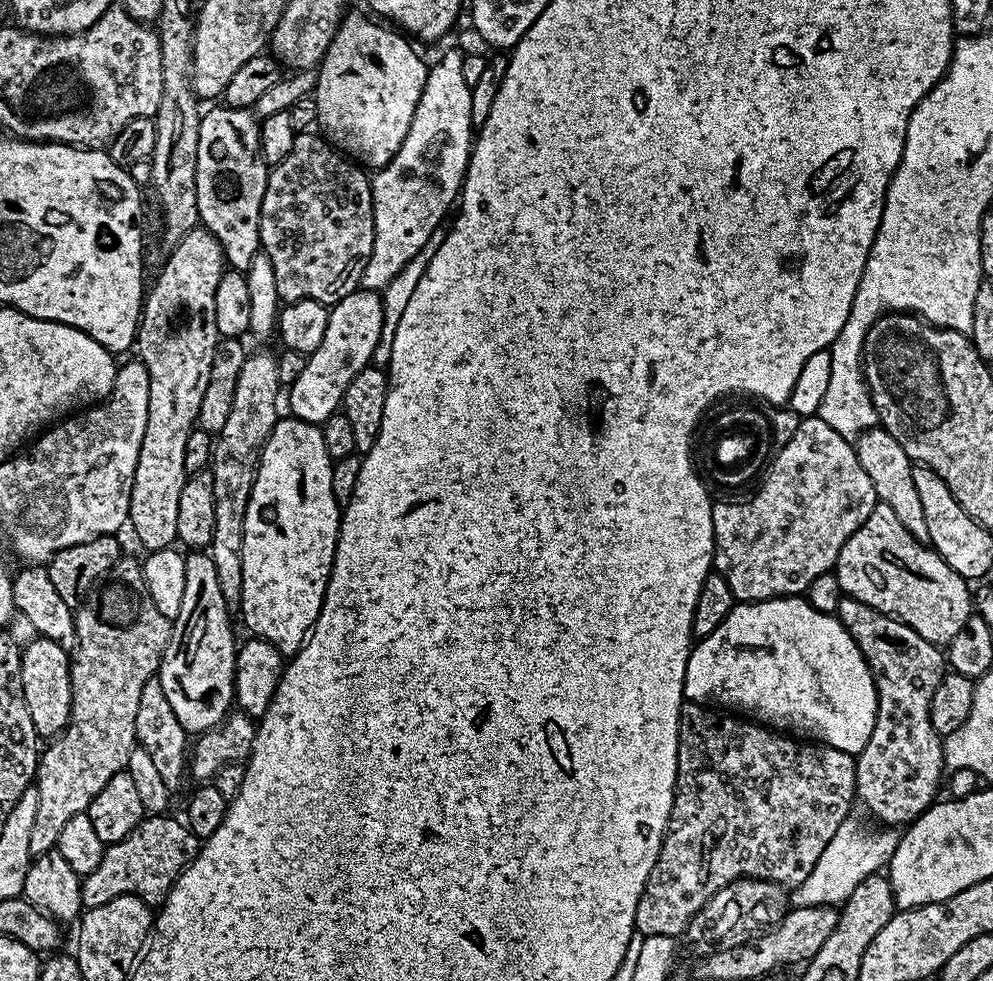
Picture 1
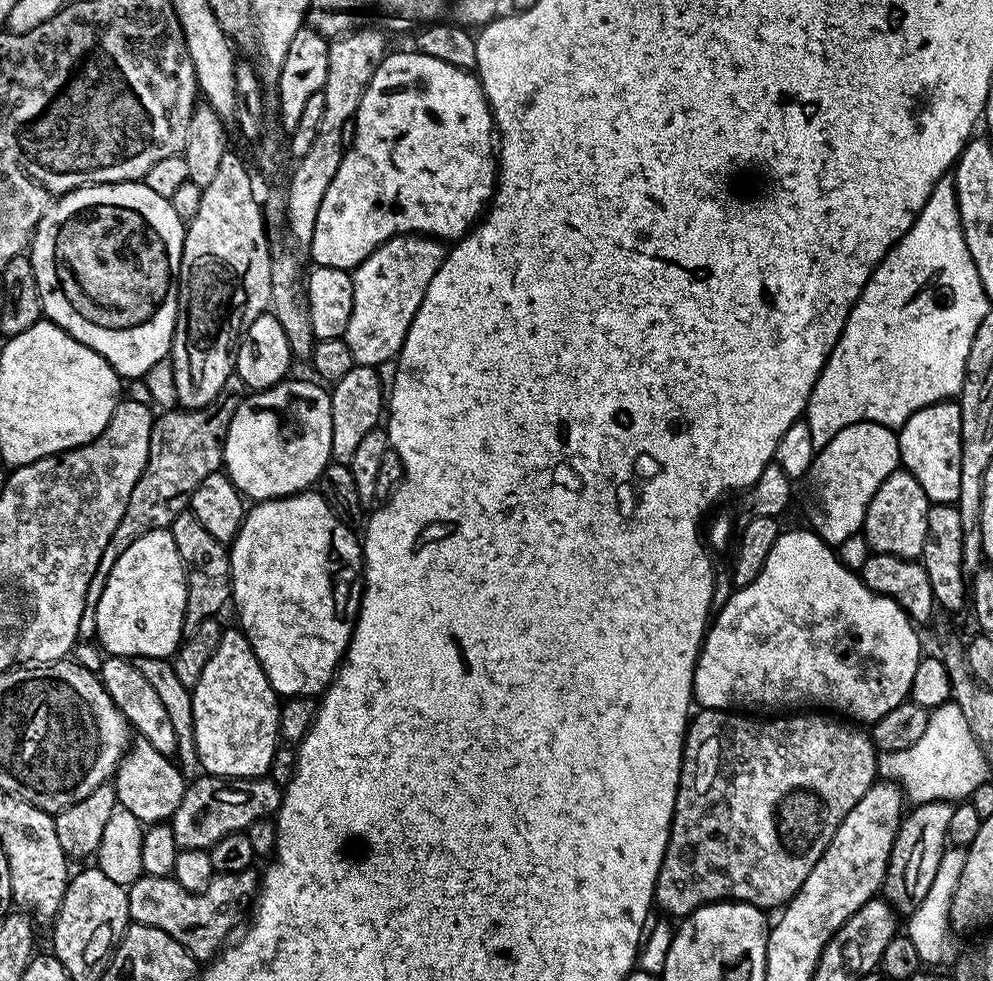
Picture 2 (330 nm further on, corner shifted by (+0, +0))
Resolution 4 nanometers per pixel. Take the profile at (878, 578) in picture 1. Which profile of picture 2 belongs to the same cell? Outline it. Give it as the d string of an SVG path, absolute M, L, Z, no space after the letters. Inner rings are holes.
M897 470L878 486L874 498L870 498L870 506L866 506L866 518L862 534L868 547L873 552L882 554L898 554L902 558L915 560L922 554L922 546L926 542L926 518L930 501L926 490L918 486L918 478L914 474Z

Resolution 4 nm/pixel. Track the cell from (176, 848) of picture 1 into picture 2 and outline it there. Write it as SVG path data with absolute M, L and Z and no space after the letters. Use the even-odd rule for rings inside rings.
M255 867L234 874L221 872L202 892L186 890L172 876L139 876L128 889L128 918L133 924L154 926L166 930L174 942L178 942L197 962L208 962L225 947L224 939L232 928L232 919L242 912L240 896L248 888L258 888L258 872Z

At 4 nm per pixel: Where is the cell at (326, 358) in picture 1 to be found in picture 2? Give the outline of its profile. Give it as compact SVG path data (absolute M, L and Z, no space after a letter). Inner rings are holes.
M292 379L245 395L230 422L222 468L249 501L277 500L311 489L332 460L329 389L315 379Z

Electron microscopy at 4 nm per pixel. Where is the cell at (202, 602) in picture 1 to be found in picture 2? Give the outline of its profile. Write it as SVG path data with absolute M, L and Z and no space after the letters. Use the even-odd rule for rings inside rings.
M225 627L218 648L210 654L210 662L202 670L202 678L191 688L194 702L194 742L200 755L200 767L209 776L251 778L268 776L272 759L280 743L281 697L270 686L250 642L239 627Z

